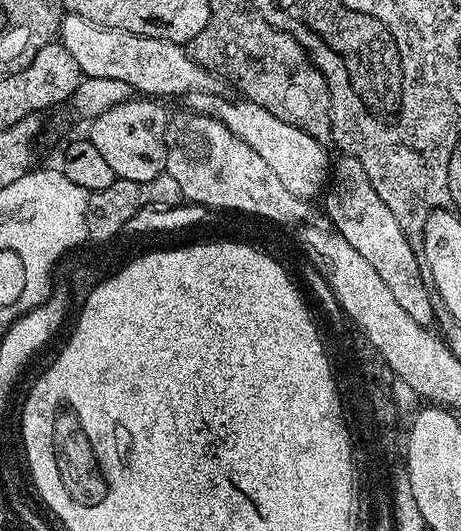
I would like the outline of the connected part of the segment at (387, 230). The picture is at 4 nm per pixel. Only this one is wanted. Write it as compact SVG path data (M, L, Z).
M343 155L341 159L338 165L333 165L332 179L328 184L330 197L326 200L326 212L330 215L329 223L363 258L368 258L376 274L384 278L384 286L392 290L396 303L402 307L404 314L408 314L408 318L412 318L412 322L423 326L433 325L431 289L426 288L424 278L420 278L419 253L408 246L408 238L404 238L404 230L400 230L396 218L392 218L392 210L388 210L380 194L372 190L372 182L368 182L364 166L360 166L354 156Z

